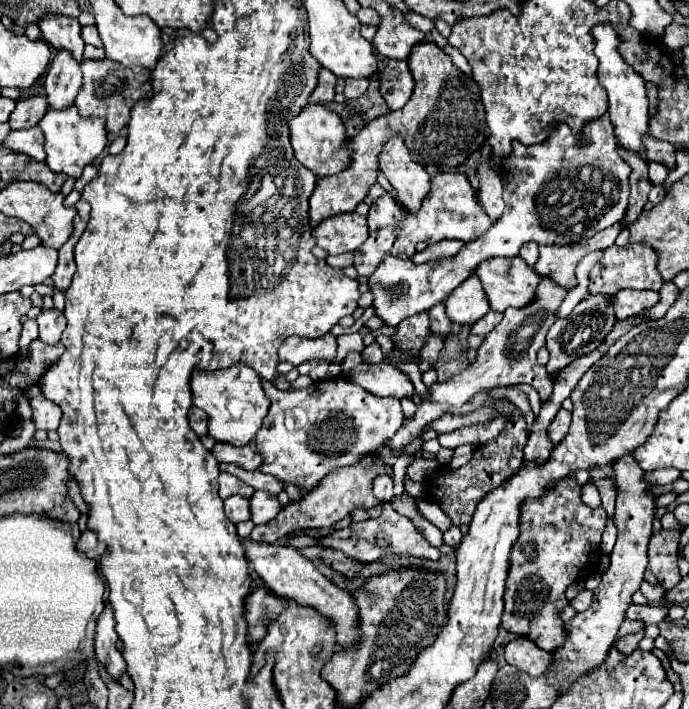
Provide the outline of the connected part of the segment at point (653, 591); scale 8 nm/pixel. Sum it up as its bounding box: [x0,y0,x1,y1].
[640,582,664,602]

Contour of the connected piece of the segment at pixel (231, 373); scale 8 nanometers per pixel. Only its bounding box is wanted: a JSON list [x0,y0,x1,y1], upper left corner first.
[192,364,270,446]

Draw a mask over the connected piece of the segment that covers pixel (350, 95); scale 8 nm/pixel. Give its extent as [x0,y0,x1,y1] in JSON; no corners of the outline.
[344,78,368,100]

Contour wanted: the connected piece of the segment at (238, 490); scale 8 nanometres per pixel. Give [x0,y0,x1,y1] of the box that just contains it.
[218,472,254,498]

